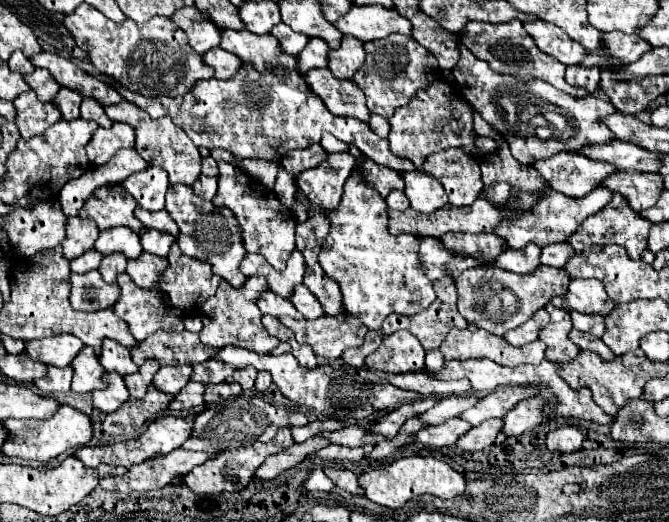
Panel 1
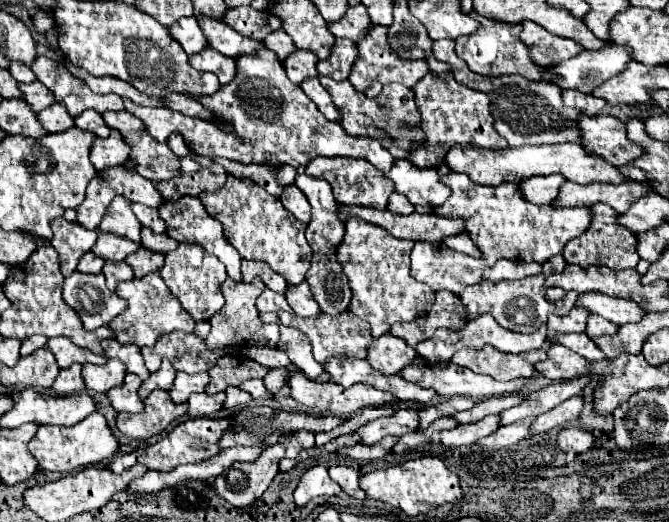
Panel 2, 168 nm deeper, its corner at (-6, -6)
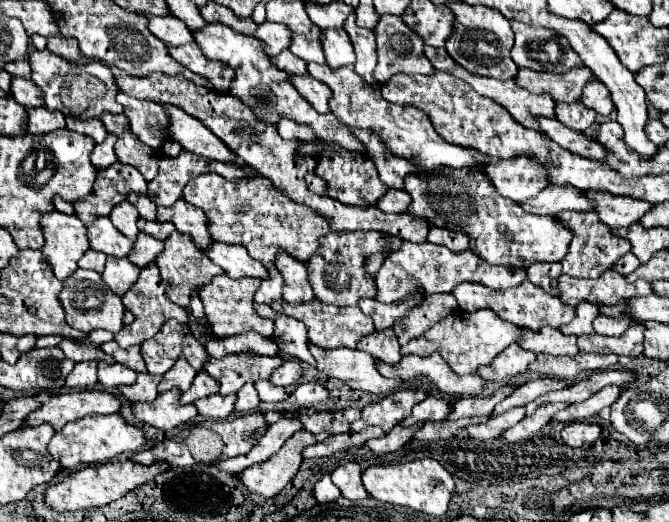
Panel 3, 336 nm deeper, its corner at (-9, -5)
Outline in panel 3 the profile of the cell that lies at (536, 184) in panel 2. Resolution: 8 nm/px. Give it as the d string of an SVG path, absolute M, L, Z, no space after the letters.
M519 156L507 162L499 162L493 158L487 176L491 178L499 194L515 202L535 198L539 190L543 190L549 184L547 170L543 166L535 166L535 160L527 156Z

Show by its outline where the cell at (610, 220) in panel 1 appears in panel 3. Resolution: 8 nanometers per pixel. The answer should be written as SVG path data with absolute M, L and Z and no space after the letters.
M565 210L557 218L563 218L563 222L567 222L567 226L571 226L571 230L575 230L575 238L571 240L569 250L567 250L565 258L561 260L563 274L567 274L567 276L597 278L601 272L613 268L621 256L631 252L631 242L621 236L615 236L613 230L599 220L599 214L595 210L591 210L591 212Z

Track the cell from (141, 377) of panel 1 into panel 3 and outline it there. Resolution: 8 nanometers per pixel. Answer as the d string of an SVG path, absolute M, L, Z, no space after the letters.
M179 356L177 362L173 364L171 370L167 370L161 378L161 384L159 384L159 392L167 392L171 388L179 388L179 390L187 390L193 382L193 376L195 376L195 368L183 358Z

